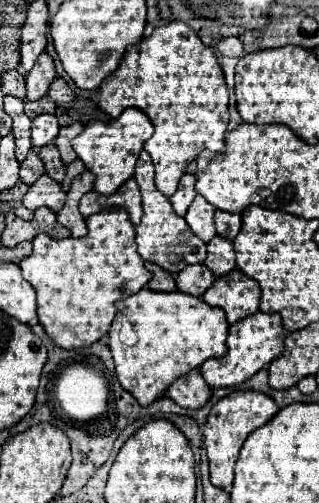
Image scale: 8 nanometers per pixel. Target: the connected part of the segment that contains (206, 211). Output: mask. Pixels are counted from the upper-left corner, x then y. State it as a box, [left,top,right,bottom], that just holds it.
[185,196,217,242]

